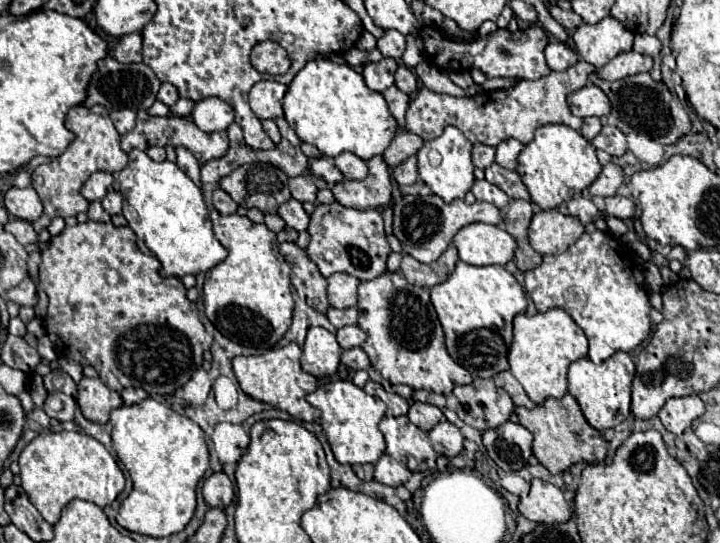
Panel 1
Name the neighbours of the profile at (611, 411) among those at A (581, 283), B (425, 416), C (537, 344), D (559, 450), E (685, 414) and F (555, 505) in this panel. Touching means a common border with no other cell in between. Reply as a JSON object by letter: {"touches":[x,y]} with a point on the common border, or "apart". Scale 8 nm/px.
{"A":{"touches":[607,358]},"B":"apart","C":{"touches":[567,371]},"D":{"touches":[583,413]},"E":"apart","F":"apart"}

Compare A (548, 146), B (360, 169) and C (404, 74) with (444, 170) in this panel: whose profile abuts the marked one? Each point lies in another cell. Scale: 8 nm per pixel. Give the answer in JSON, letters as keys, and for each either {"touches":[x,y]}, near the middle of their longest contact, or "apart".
{"A":"apart","B":"apart","C":"apart"}

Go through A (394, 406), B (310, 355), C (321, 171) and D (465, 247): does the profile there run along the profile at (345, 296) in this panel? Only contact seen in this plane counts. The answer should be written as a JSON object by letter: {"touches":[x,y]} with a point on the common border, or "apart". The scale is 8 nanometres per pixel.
{"A":"apart","B":"apart","C":"apart","D":"apart"}

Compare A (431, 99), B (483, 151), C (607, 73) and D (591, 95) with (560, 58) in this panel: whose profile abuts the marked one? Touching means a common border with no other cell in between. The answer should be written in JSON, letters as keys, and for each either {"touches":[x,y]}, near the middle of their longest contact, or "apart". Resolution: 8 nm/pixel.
{"A":{"touches":[567,68]},"B":"apart","C":"apart","D":"apart"}

